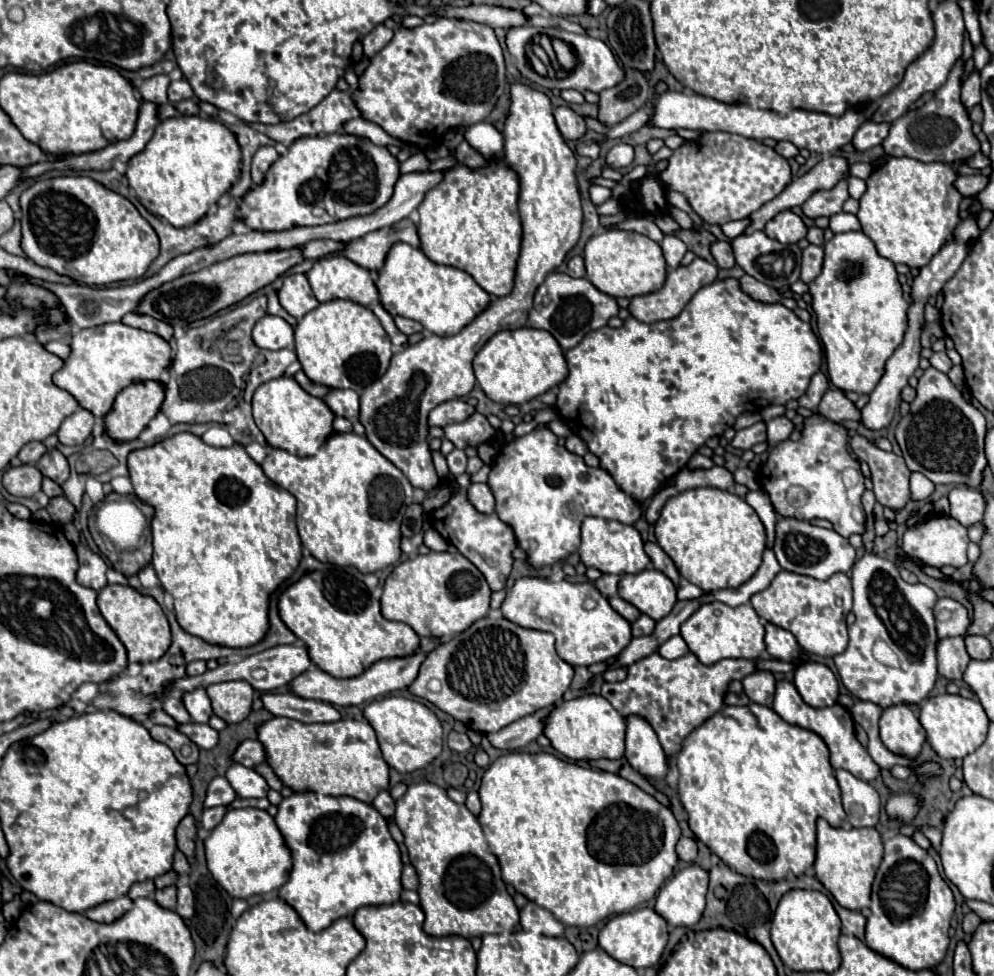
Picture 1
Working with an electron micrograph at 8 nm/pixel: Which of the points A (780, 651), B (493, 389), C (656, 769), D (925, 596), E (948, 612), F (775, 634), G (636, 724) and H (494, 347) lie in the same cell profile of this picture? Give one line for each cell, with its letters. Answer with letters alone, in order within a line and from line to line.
A F
B H
C G
D
E

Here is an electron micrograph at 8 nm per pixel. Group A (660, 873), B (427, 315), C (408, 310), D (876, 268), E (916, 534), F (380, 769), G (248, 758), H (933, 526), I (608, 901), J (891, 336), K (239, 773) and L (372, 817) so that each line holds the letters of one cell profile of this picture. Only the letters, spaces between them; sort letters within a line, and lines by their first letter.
A I
B C
D J
E H
F
G
K
L

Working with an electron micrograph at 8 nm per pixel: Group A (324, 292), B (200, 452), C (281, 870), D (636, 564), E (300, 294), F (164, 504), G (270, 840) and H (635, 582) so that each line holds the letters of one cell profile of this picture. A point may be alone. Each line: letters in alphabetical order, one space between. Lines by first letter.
A
B F
C G
D
E
H

